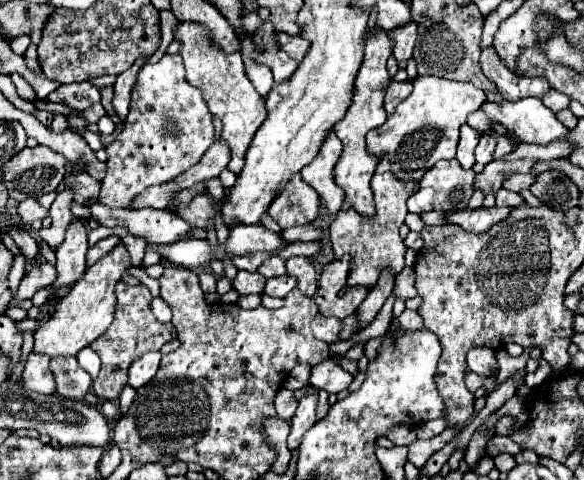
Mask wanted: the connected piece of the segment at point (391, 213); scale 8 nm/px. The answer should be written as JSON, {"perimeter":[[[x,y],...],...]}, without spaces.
{"perimeter":[[[384,154],[372,176],[372,190],[374,190],[374,204],[376,204],[374,216],[364,216],[358,214],[356,210],[346,210],[346,212],[338,212],[334,222],[330,224],[330,242],[336,258],[342,258],[344,254],[352,256],[348,286],[362,284],[372,288],[382,268],[392,266],[394,274],[398,274],[404,268],[406,246],[404,240],[400,238],[400,226],[404,224],[404,218],[408,214],[406,200],[414,190],[418,190],[418,182],[402,182],[394,178],[394,172],[390,170],[390,158],[386,158]]]}

